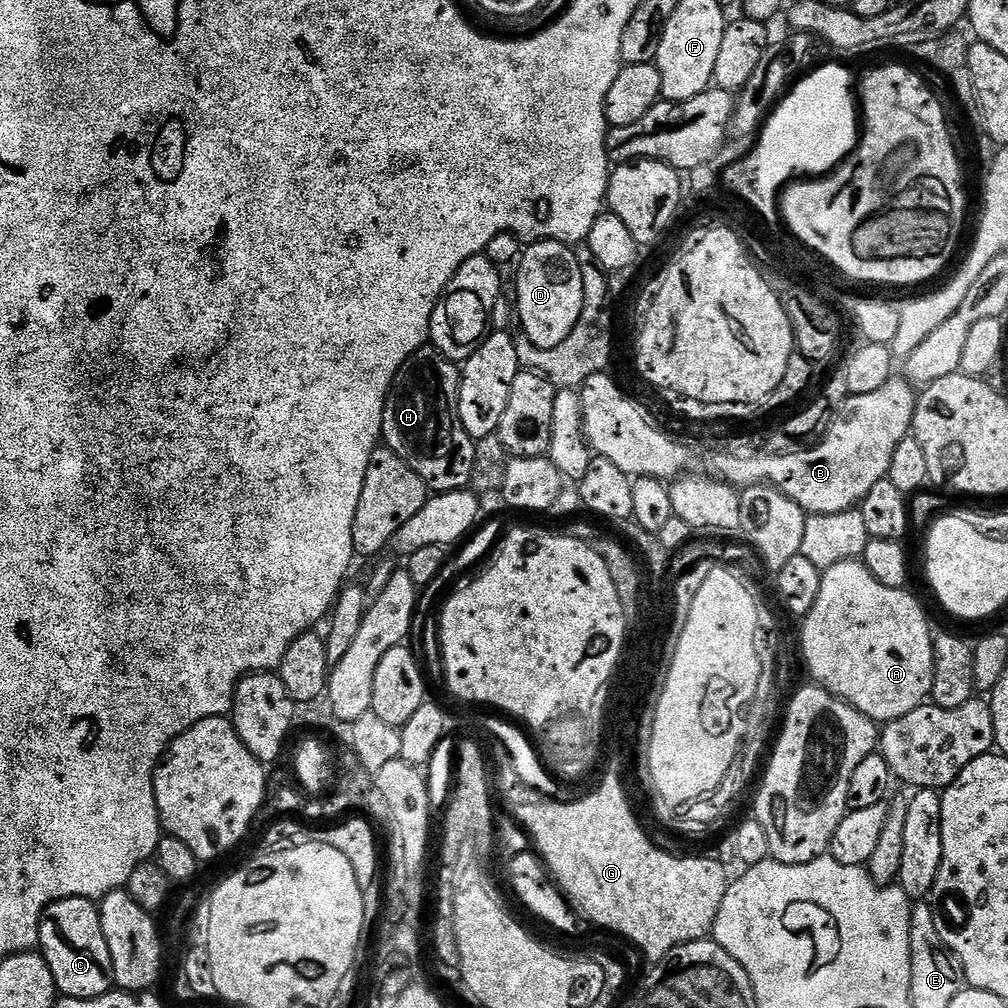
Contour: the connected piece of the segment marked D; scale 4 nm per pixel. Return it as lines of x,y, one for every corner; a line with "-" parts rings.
537,240
523,249
516,270
514,310
521,316
524,334
534,346
554,349
566,342
582,314
582,270
576,252
567,244
559,244
557,240

